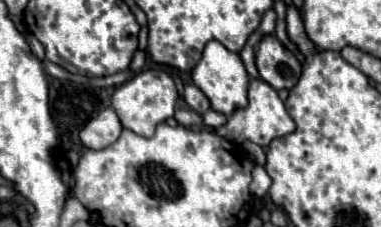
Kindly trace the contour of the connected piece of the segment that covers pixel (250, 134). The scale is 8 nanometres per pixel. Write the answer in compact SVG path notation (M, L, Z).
M251 80L251 82L249 82L249 106L237 110L237 112L227 120L227 124L223 124L221 128L217 128L217 132L219 132L223 138L229 138L231 142L237 142L237 144L241 144L241 142L245 142L245 140L251 140L251 142L259 144L261 148L267 148L273 138L293 134L293 132L295 132L295 122L293 122L291 116L287 114L285 104L283 104L283 100L279 98L279 94L277 94L267 82L263 82L263 80Z

